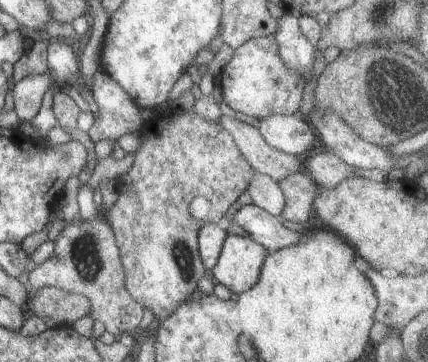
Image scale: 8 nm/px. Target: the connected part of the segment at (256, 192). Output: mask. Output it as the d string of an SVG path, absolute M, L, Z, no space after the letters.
M257 174L256 178L250 181L247 191L258 208L275 217L282 214L285 207L285 196L279 183L272 178Z

